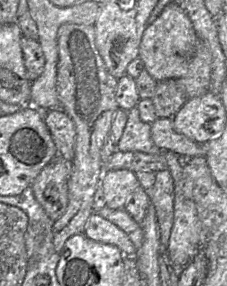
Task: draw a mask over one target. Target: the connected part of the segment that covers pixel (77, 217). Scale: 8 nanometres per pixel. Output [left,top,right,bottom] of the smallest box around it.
[52,24,119,253]

